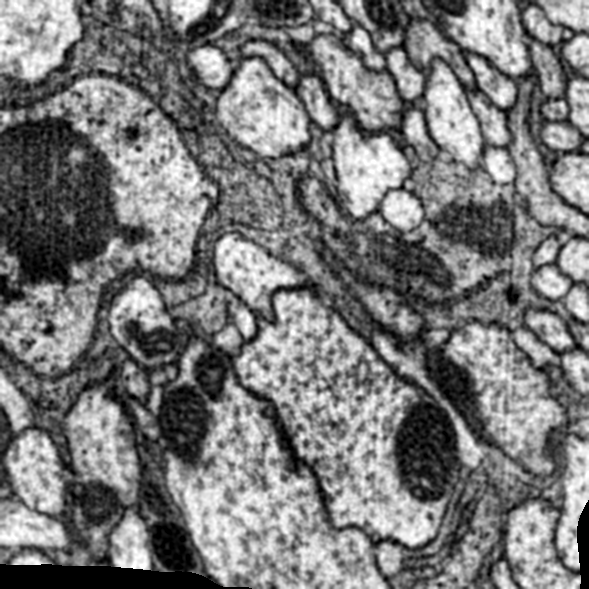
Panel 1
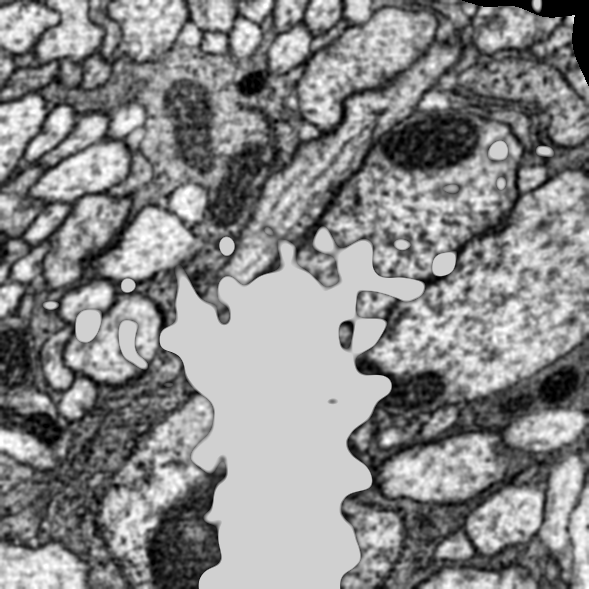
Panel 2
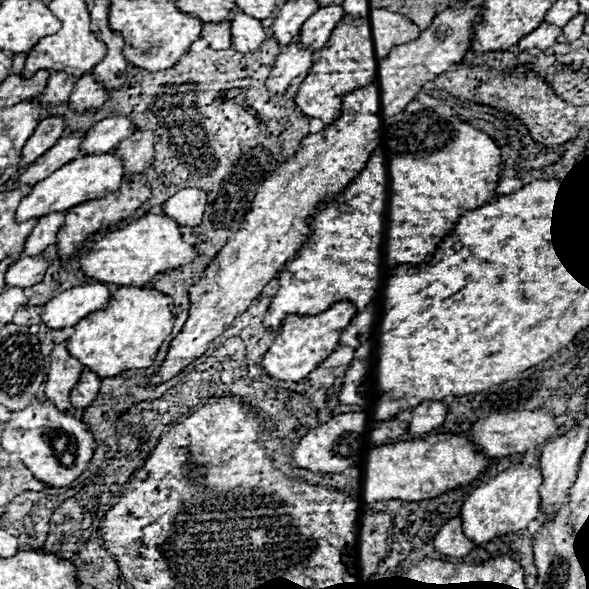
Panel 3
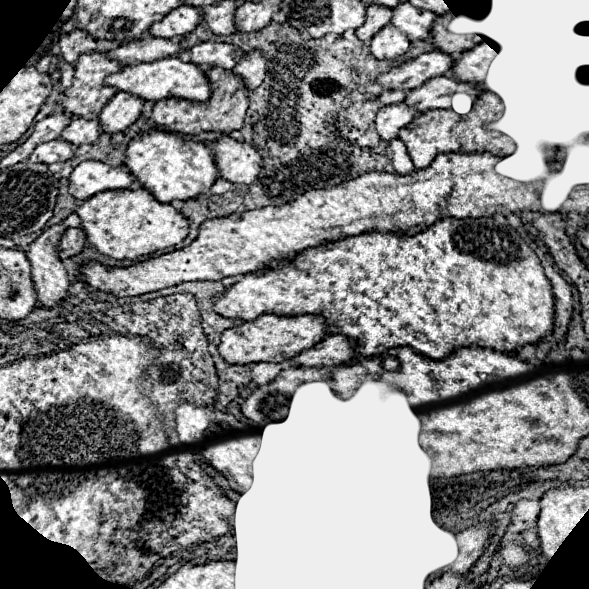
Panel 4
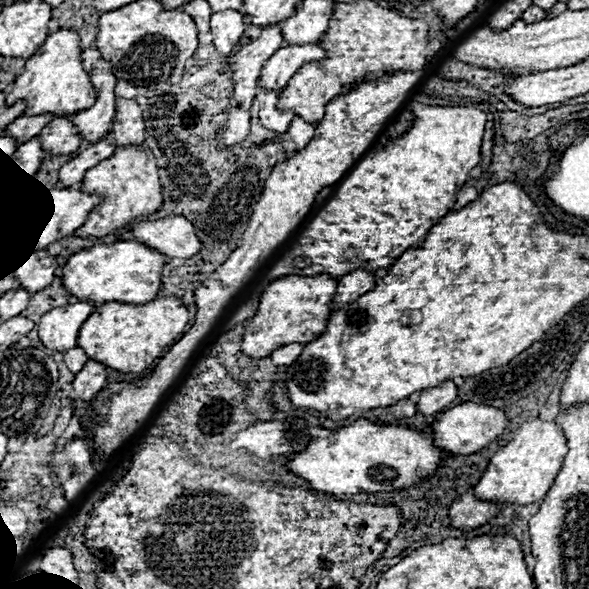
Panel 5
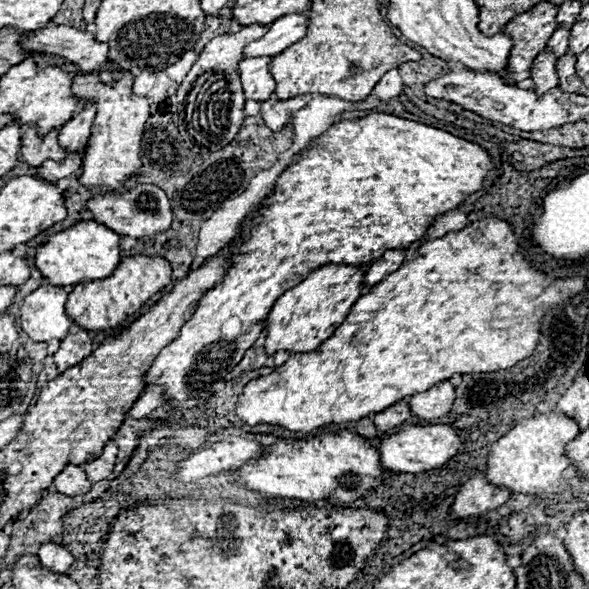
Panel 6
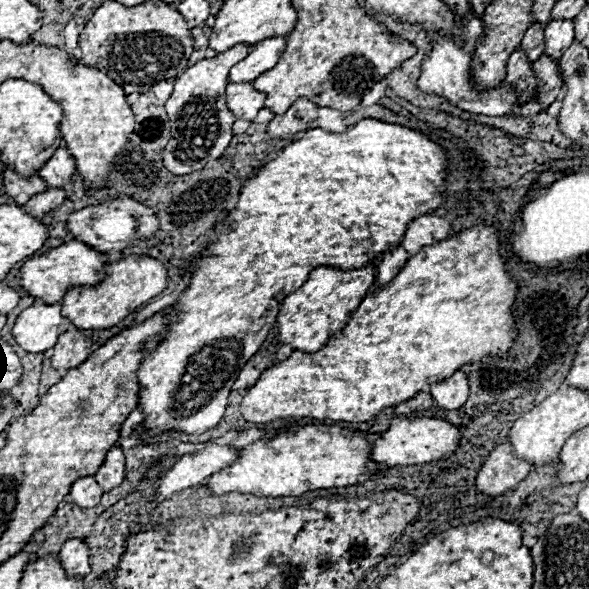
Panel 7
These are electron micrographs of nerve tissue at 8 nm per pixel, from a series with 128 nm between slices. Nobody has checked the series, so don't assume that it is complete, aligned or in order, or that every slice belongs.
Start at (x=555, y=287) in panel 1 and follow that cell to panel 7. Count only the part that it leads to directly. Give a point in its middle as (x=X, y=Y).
(x=195, y=11)

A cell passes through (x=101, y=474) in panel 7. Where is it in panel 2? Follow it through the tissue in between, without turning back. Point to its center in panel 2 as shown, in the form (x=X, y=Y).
(x=59, y=377)

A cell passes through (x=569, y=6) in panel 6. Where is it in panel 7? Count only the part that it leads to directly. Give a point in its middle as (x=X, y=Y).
(x=541, y=12)

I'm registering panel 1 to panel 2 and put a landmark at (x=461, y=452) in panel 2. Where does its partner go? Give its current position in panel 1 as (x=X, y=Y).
(x=118, y=441)

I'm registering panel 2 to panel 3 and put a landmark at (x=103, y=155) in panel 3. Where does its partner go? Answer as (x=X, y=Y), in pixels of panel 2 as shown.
(x=99, y=155)

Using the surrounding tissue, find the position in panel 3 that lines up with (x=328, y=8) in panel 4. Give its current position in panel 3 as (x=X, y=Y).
(x=164, y=37)

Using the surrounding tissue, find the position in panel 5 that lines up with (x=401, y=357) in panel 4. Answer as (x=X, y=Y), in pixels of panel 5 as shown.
(x=402, y=263)

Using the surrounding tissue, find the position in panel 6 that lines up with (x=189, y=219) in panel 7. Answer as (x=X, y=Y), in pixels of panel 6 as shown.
(x=193, y=209)

